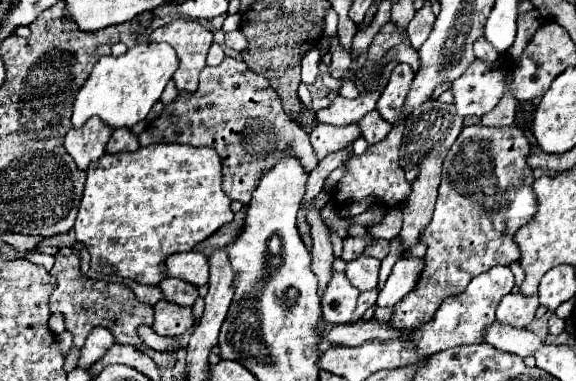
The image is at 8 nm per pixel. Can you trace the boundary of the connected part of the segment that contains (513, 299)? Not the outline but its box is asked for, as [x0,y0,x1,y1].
[496,294,540,328]

